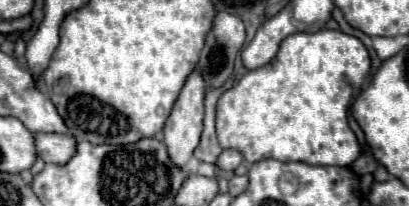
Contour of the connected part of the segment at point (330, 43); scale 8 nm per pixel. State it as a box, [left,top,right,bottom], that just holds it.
[217,30,371,166]

